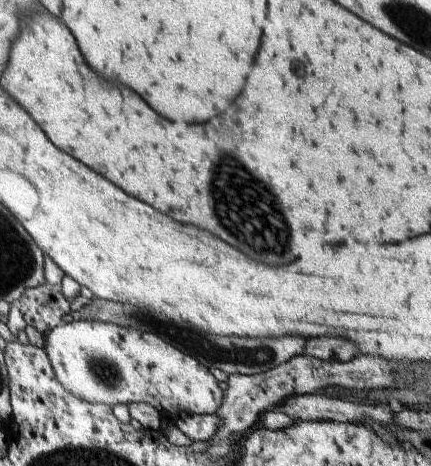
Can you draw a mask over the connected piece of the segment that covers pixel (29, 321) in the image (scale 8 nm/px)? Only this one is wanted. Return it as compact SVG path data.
M43 285L23 292L18 303L26 325L32 325L45 337L63 323L63 315L73 310L70 302L61 292L51 291Z

